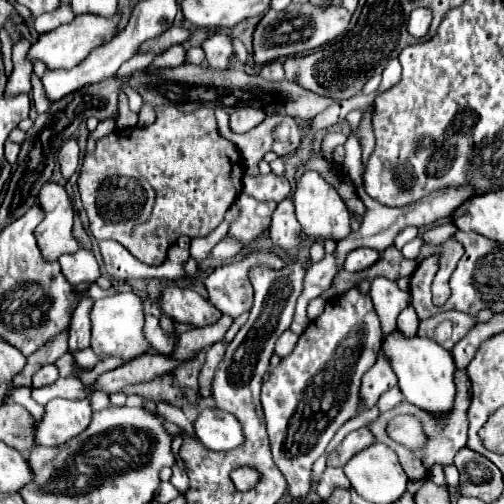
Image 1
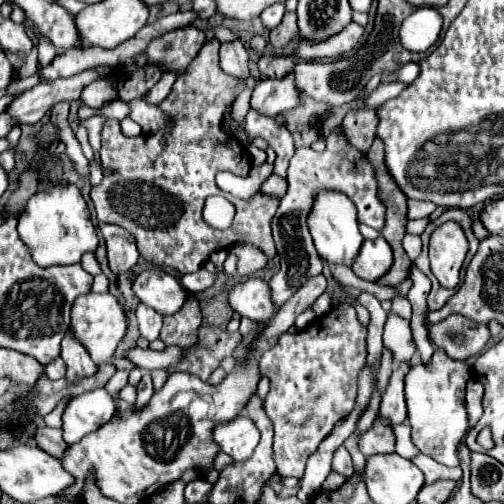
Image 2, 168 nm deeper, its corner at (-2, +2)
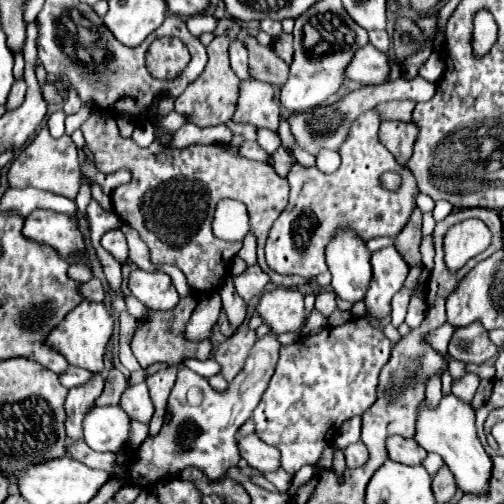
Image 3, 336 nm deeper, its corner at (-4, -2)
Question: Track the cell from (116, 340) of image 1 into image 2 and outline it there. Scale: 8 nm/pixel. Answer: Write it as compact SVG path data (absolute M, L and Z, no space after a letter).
M88 292L86 296L80 296L74 302L70 330L76 332L76 338L86 346L86 350L90 352L90 356L92 356L92 360L96 364L110 362L112 356L114 356L114 352L116 352L116 348L118 348L118 344L124 340L124 336L128 332L130 318L126 316L126 312L122 308L124 306L110 292L106 292L106 294Z

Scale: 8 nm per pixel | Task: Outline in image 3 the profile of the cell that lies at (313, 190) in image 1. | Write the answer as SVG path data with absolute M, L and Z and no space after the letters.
M340 232L340 236L328 244L326 260L332 274L332 288L338 298L352 304L364 300L372 282L370 252L366 244L356 240L352 232Z

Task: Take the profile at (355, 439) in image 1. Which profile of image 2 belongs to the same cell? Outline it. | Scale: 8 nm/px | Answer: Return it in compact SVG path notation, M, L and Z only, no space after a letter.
M374 422L374 426L370 430L366 430L360 438L358 438L358 450L364 456L372 456L372 454L382 454L382 452L394 452L394 432L390 426L378 424Z

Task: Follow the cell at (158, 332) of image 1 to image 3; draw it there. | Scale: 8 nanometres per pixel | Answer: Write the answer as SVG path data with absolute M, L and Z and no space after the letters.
M128 294L128 296L124 296L124 300L126 300L126 310L138 320L138 318L142 318L144 316L144 312L146 312L146 306L144 304L140 304L132 294Z

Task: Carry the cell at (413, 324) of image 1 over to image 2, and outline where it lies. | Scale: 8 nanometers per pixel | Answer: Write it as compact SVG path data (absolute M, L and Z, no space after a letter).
M390 314L384 326L384 348L392 352L394 362L410 362L416 354L416 344L412 340L408 320Z

